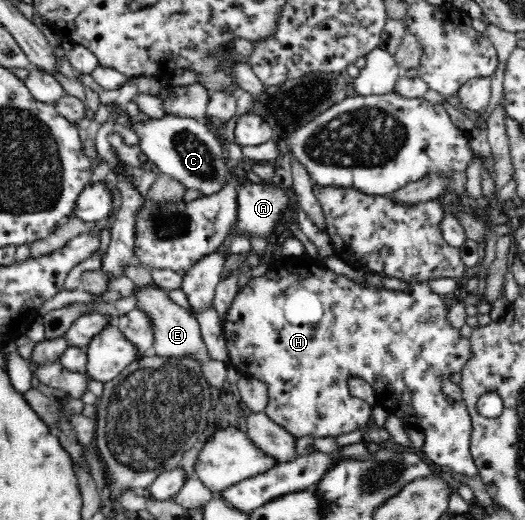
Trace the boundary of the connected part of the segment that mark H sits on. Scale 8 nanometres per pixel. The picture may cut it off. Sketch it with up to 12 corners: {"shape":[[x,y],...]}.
{"shape":[[271,260],[221,318],[230,366],[295,437],[378,403],[479,474],[452,297]]}

